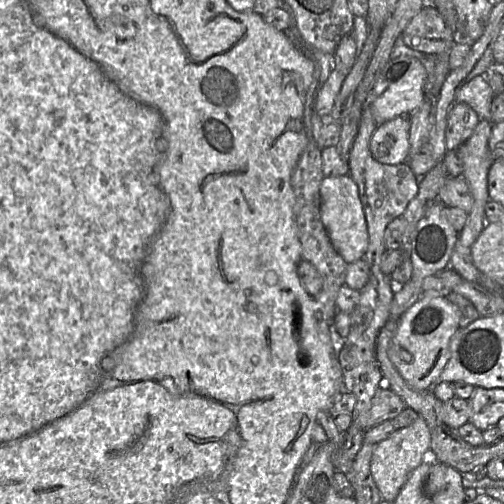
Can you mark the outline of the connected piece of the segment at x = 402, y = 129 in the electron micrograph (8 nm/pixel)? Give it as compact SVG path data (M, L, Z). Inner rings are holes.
M399 116L378 125L370 140L371 154L387 165L407 163L409 159L409 120Z

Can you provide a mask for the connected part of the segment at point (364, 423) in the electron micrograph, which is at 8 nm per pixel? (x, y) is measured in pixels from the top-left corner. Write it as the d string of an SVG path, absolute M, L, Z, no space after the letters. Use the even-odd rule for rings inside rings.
M381 385L371 401L369 411L354 421L354 426L366 432L374 426L395 418L406 405L402 398L386 385Z

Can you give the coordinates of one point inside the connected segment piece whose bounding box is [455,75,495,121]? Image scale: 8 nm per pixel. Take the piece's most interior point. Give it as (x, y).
(477, 93)

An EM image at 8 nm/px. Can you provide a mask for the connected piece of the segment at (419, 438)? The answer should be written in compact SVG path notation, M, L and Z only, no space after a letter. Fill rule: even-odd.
M423 417L411 425L395 430L389 437L374 446L370 469L382 500L393 503L409 474L430 457L431 432Z

